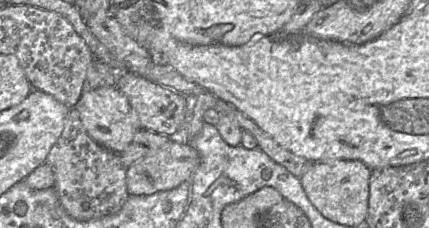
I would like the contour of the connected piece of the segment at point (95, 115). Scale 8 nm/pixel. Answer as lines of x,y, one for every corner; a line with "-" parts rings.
116,86
82,92
73,108
79,112
88,135
99,145
116,154
124,151
140,130
139,122
129,100

